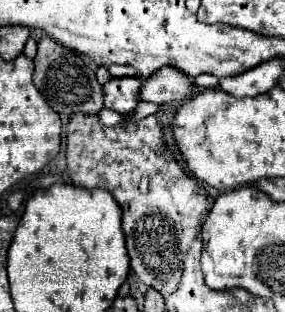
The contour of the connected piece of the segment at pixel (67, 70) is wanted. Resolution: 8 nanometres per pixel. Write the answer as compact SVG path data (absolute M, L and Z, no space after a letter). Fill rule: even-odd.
M43 38L37 48L35 56L35 74L33 82L37 90L43 94L45 102L57 112L73 116L77 112L81 114L97 114L103 108L103 92L101 84L95 78L97 66L91 60L83 60L81 54L69 52L65 46L51 38Z

